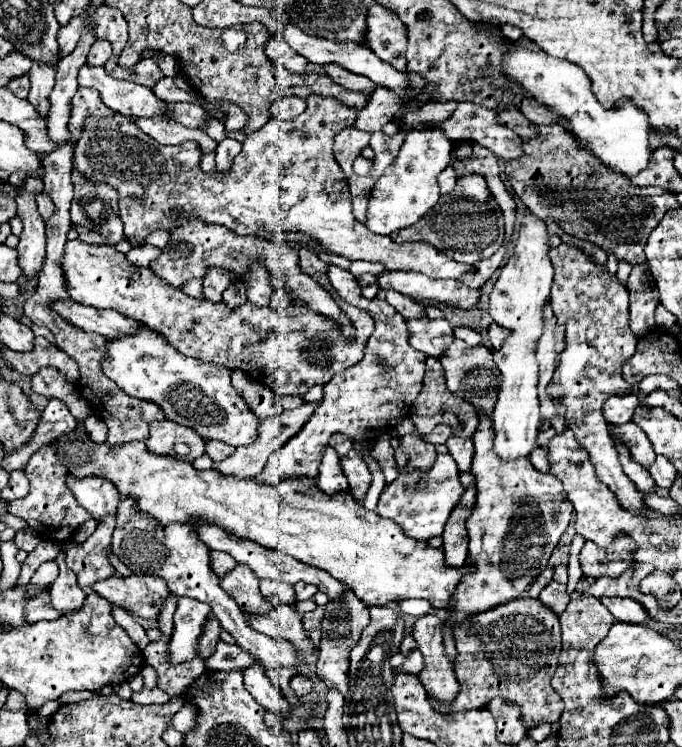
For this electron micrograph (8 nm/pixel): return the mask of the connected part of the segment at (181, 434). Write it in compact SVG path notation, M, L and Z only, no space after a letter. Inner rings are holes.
M167 419L153 421L149 429L149 439L145 441L147 449L155 455L173 455L173 443L189 445L189 453L183 457L183 461L193 461L195 457L201 457L205 453L203 439L189 427L175 425Z

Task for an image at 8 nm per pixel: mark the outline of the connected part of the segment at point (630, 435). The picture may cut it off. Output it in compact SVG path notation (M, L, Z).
M633 421L615 427L613 429L613 439L621 441L629 449L633 461L637 461L639 465L643 465L645 469L649 469L653 465L655 453L653 453L651 441L647 439L647 435Z

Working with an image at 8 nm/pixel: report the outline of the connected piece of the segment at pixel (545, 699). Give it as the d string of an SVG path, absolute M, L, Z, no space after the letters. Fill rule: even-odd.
M519 597L489 611L477 613L475 617L469 617L463 625L459 625L459 629L453 631L453 637L457 647L457 657L453 661L453 667L455 667L455 677L459 681L459 695L451 705L443 705L441 701L431 701L431 707L435 711L457 713L467 709L477 709L483 707L493 697L503 697L521 707L523 725L527 725L527 731L541 723L555 723L561 719L563 699L551 687L551 677L557 669L557 657L561 653L559 615L547 609L539 599Z

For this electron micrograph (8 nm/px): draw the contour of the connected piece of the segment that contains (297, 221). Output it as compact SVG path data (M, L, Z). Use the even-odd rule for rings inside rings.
M311 95L311 97L307 99L307 109L305 109L299 117L289 119L289 121L279 121L279 119L271 117L259 131L247 135L245 141L243 141L243 149L241 149L241 153L235 157L235 165L231 167L231 173L229 173L229 175L219 175L219 173L209 173L209 175L205 175L205 173L201 171L201 167L199 167L199 163L201 163L201 149L199 149L199 145L197 145L195 141L185 141L185 143L181 143L181 145L177 145L177 147L159 145L159 143L153 141L149 135L141 133L141 131L135 127L135 123L131 123L129 119L125 119L125 117L121 117L121 115L113 115L113 117L105 117L105 119L89 119L89 121L85 121L85 129L83 129L81 137L79 137L79 143L75 145L73 167L77 167L81 173L85 173L91 181L95 181L95 183L109 183L109 185L113 185L113 187L119 191L119 209L121 209L121 221L123 221L123 225L125 225L125 235L127 235L129 239L133 239L133 241L139 241L139 243L143 243L145 237L147 237L149 233L153 233L155 229L167 229L167 231L169 231L169 229L177 223L177 221L175 221L177 217L189 215L189 217L201 219L201 221L205 221L205 223L215 223L215 225L219 223L219 225L227 227L229 231L233 231L235 235L305 233L305 235L309 235L313 241L317 241L323 249L327 249L327 251L331 251L331 253L335 253L335 255L347 257L349 261L355 261L355 259L373 261L373 263L379 261L379 263L383 263L383 265L387 267L387 271L417 271L417 273L423 273L423 275L427 275L427 277L431 277L431 279L459 279L465 271L471 269L469 265L451 261L447 255L443 255L441 251L437 251L437 249L435 249L433 245L429 245L429 243L395 243L391 237L371 233L363 223L355 221L355 217L353 217L352 213L352 196L351 193L349 193L349 185L347 185L345 173L337 167L337 161L335 161L335 157L333 157L333 137L335 137L341 129L351 127L353 121L355 121L355 117L357 117L357 113L355 113L353 109L349 109L347 105L339 103L339 101L333 99L333 97Z

